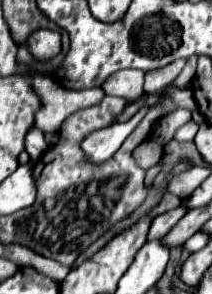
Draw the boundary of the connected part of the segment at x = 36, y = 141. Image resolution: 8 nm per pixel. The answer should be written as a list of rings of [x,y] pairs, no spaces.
[[[31,127],[27,137],[25,137],[25,151],[29,153],[31,161],[37,161],[45,151],[47,151],[47,143],[45,143],[45,137],[43,137],[43,131],[39,127]]]

